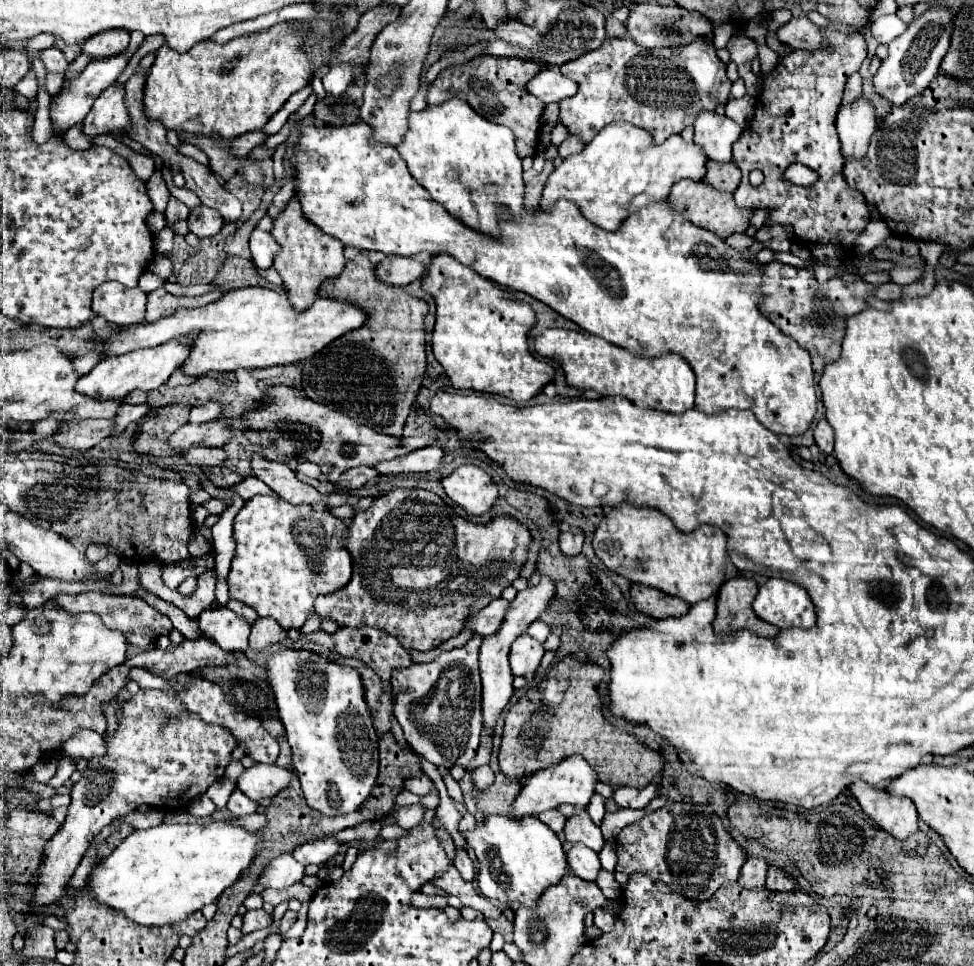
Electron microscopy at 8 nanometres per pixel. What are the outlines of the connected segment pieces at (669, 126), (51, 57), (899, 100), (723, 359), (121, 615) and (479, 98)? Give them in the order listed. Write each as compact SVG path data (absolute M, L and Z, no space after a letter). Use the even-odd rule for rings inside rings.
M610 36L606 40L606 46L602 46L602 50L594 50L590 54L584 54L582 58L576 58L574 62L562 64L560 72L578 82L578 94L560 102L560 122L568 126L570 134L580 136L584 142L590 142L596 136L596 132L600 132L606 124L614 120L626 120L634 126L648 130L654 136L654 142L662 144L668 136L678 134L686 126L694 124L698 110L704 110L704 108L714 110L718 104L728 102L730 86L732 86L732 82L724 74L724 62L716 56L716 48L712 40L702 38L702 36L692 40L686 46L654 48L654 50L646 50L638 46L632 38L612 38ZM642 94L676 94L676 96L672 96L670 104L660 108L656 104L650 104L648 98Z
M46 48L40 52L42 56L42 62L46 66L48 72L54 72L54 74L64 74L68 70L68 62L64 58L64 54L58 50L58 48Z
M940 6L940 8L928 8L916 20L912 20L906 32L902 32L898 38L894 38L894 42L888 44L888 56L882 60L874 76L876 92L888 98L890 104L896 106L902 106L914 94L920 94L930 84L930 80L940 72L942 58L950 48L954 16L956 16L954 10Z
M366 122L360 124L352 124L352 126L326 126L326 128L316 128L316 126L304 126L300 132L300 140L298 146L294 150L294 158L292 164L296 166L296 178L298 178L298 200L302 204L302 212L304 216L312 222L318 224L318 228L322 228L322 232L338 238L342 244L346 246L354 246L360 250L378 250L384 254L398 254L398 256L416 256L418 252L428 252L430 256L438 256L438 254L450 254L454 256L458 262L474 268L480 276L512 288L512 290L520 290L530 294L532 298L548 304L552 310L556 310L558 314L562 314L564 318L576 322L580 328L584 328L590 334L596 334L600 338L606 338L610 344L618 344L622 348L630 348L630 352L634 354L648 354L648 356L658 356L664 352L676 352L680 356L686 358L686 362L692 366L694 374L696 374L696 408L702 412L718 412L724 408L750 408L756 418L774 434L786 434L786 436L794 436L794 434L802 434L810 428L814 414L816 414L816 390L814 390L814 370L812 370L812 362L810 362L810 354L806 348L802 348L794 338L782 334L758 308L760 296L762 296L762 276L764 276L764 264L752 260L754 252L750 248L744 250L736 250L730 244L726 244L726 240L722 240L720 236L716 236L714 232L694 226L692 222L688 222L680 212L676 212L674 208L670 208L668 198L648 204L640 210L636 210L634 214L630 214L620 230L616 232L606 232L598 226L594 226L592 222L588 222L580 208L570 202L570 200L560 199L554 206L550 208L524 208L520 218L508 220L508 210L500 210L500 222L498 222L498 238L486 236L478 230L472 230L470 226L466 226L464 222L460 222L456 216L452 216L444 206L440 206L438 202L434 202L428 194L426 188L422 188L414 176L410 176L410 170L406 168L406 164L402 162L402 158L398 156L394 146L388 144L370 144L370 138L374 136L374 128L368 126Z
M82 592L82 594L76 594L76 596L60 594L60 596L56 596L56 602L64 610L68 610L70 614L80 614L80 612L96 612L96 614L100 614L102 622L108 628L120 630L122 634L126 634L128 642L138 646L138 648L150 648L150 646L156 644L156 640L160 636L172 632L172 622L168 620L168 616L160 614L156 608L146 604L142 598L112 596L112 594L102 594L102 592Z
M482 54L482 56L478 56L472 62L466 62L462 66L450 66L450 68L442 70L428 90L428 104L442 104L450 98L460 96L480 116L484 116L490 122L504 124L514 132L516 150L518 150L520 158L534 156L536 148L538 148L538 130L540 130L542 112L544 112L546 104L540 98L532 96L526 90L526 84L538 72L540 72L540 66L536 62Z

